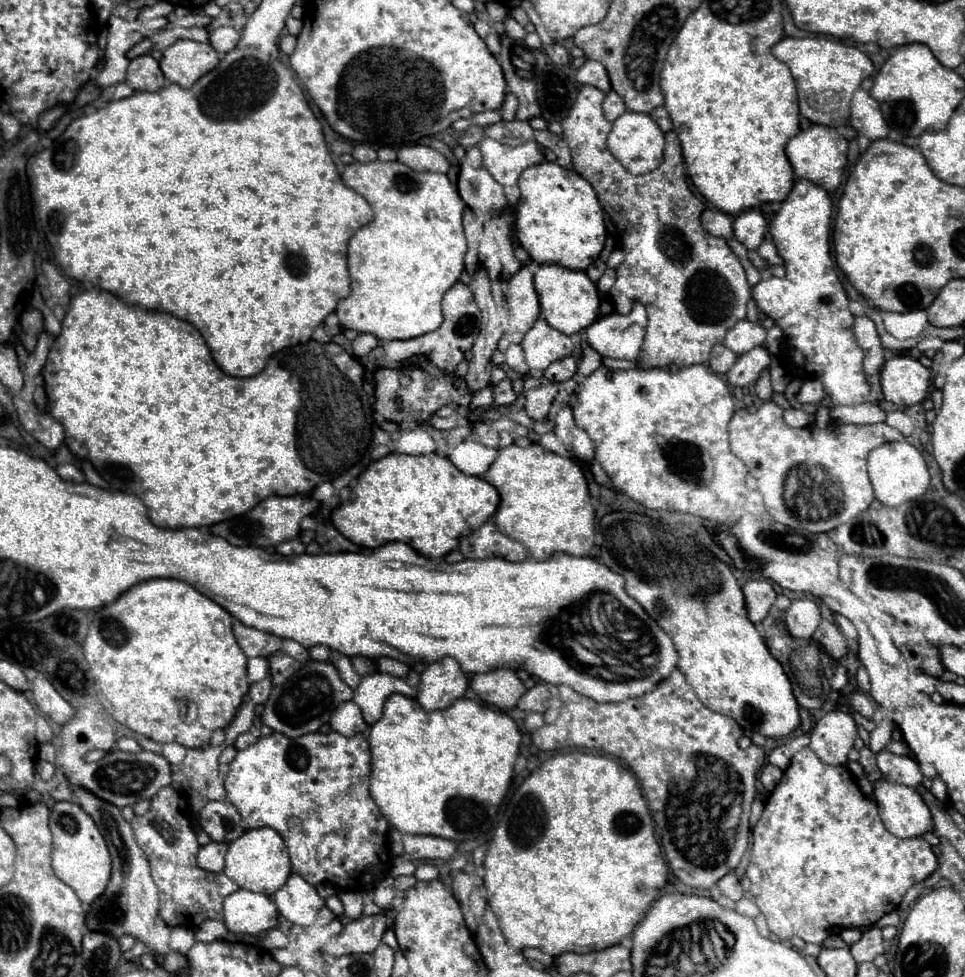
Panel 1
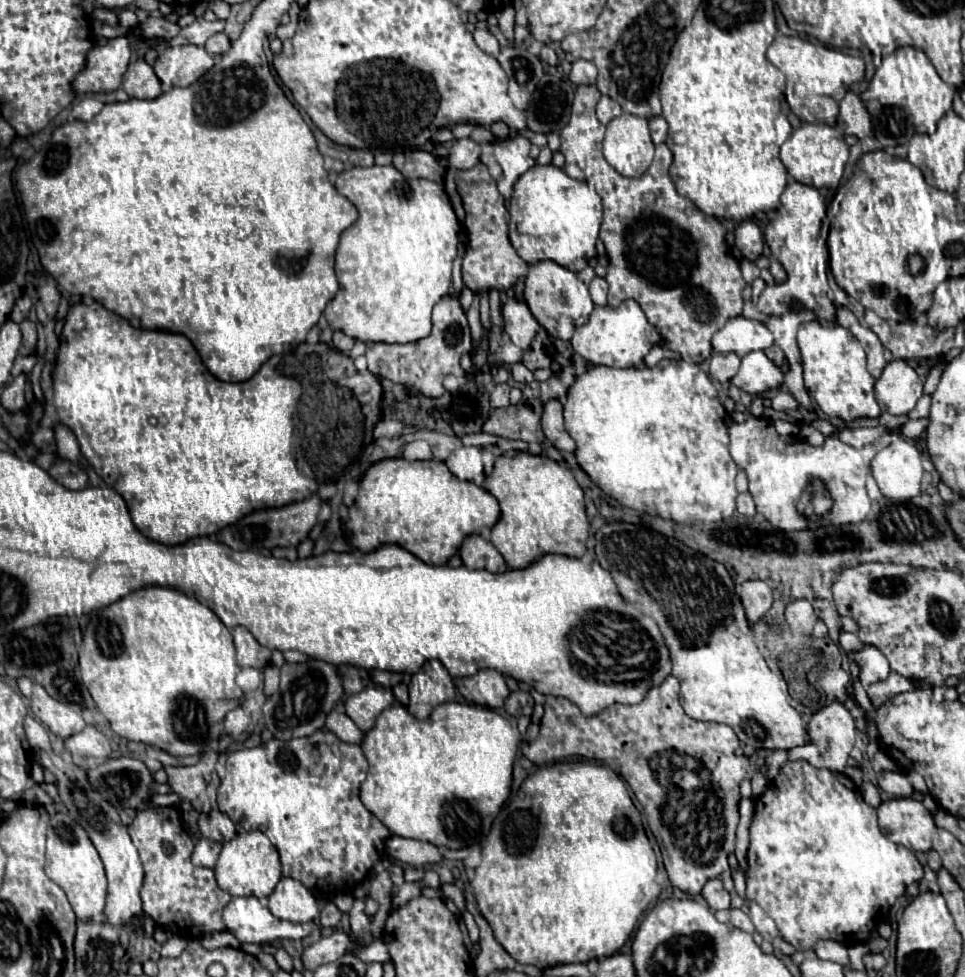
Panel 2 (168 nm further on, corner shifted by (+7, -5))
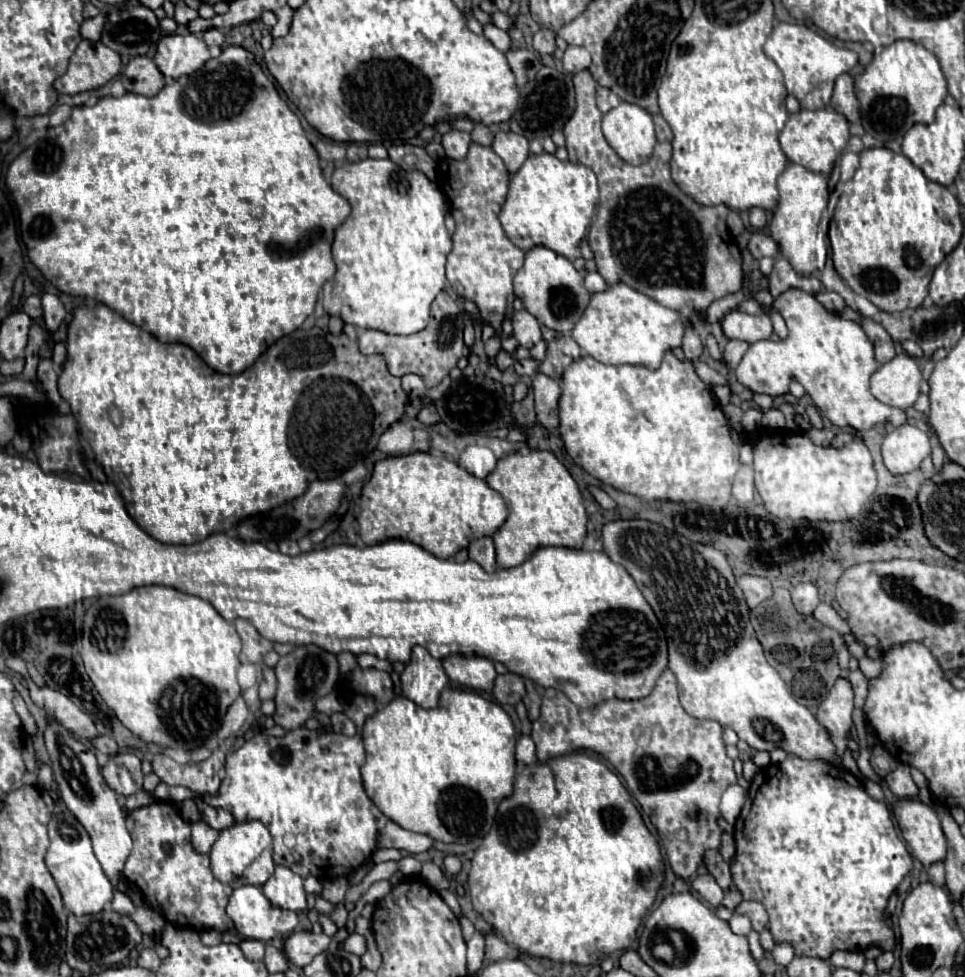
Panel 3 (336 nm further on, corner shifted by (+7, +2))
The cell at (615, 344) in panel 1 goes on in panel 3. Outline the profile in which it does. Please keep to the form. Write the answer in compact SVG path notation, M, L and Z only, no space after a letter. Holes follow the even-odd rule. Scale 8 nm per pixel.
M615 283L605 291L591 295L591 303L571 331L571 337L587 355L601 363L631 363L653 371L661 365L661 359L667 351L681 347L683 333L685 323L681 321L681 315L677 311L659 305L651 297L631 289L625 283Z

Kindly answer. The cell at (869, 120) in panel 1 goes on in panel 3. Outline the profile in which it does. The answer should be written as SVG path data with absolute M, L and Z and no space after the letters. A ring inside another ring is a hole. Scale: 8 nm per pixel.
M843 73L837 77L829 107L837 109L839 113L845 113L847 121L855 121L859 117L859 101L855 97L853 77L849 73Z

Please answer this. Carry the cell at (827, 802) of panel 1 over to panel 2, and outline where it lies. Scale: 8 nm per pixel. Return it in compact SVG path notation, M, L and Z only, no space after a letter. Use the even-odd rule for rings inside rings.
M793 760L781 766L767 792L755 800L747 860L745 896L773 922L777 918L777 928L785 942L803 952L811 950L819 940L835 940L847 948L865 944L875 912L889 910L905 894L909 884L923 878L923 868L915 854L893 844L881 832L875 808L863 800L861 790L845 774L813 768L805 760Z

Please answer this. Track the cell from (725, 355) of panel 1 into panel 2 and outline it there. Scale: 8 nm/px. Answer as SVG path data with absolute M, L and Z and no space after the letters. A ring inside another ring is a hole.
M715 352L715 354L711 356L709 376L711 376L713 380L725 384L725 382L729 382L729 380L735 376L739 364L741 364L741 360L739 360L735 354L719 354L719 352Z

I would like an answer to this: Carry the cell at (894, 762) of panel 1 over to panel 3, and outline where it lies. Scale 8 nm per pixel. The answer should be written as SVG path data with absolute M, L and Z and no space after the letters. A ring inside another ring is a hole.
M901 763L895 771L891 771L887 777L885 777L889 789L899 797L899 799L911 799L911 797L917 797L917 785L913 783L911 779L911 773L909 773L909 765Z

